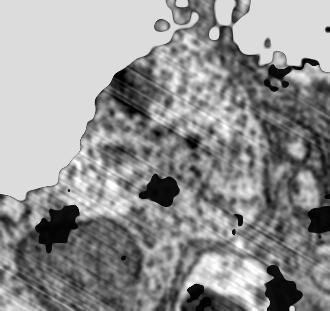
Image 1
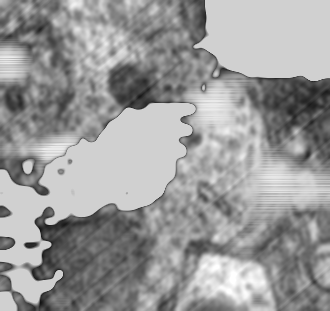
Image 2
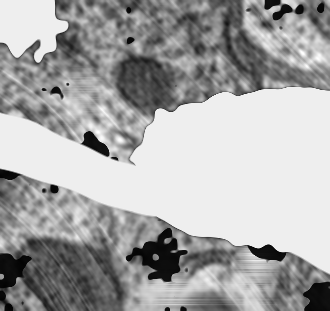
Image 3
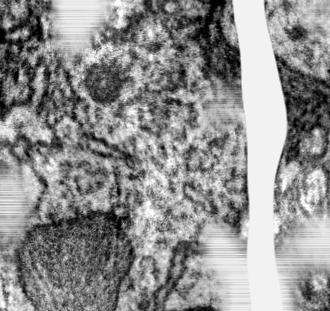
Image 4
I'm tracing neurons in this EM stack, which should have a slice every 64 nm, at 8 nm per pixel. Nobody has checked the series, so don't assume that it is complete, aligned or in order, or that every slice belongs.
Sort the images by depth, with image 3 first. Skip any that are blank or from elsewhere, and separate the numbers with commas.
3, 1, 2, 4

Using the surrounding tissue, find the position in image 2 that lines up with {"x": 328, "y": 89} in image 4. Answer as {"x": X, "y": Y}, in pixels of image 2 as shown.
{"x": 306, "y": 88}

